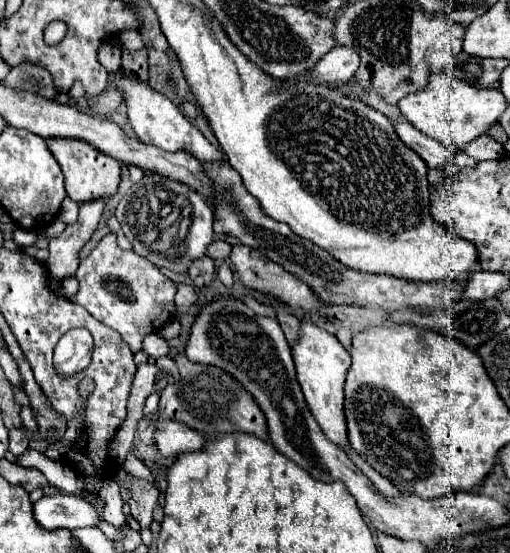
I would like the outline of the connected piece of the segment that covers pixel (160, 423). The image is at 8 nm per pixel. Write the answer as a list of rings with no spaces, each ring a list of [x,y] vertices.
[[[165,418],[157,420],[153,436],[159,452],[167,458],[175,458],[179,452],[199,450],[205,444],[205,438],[201,432],[189,428],[183,422],[165,420]]]

